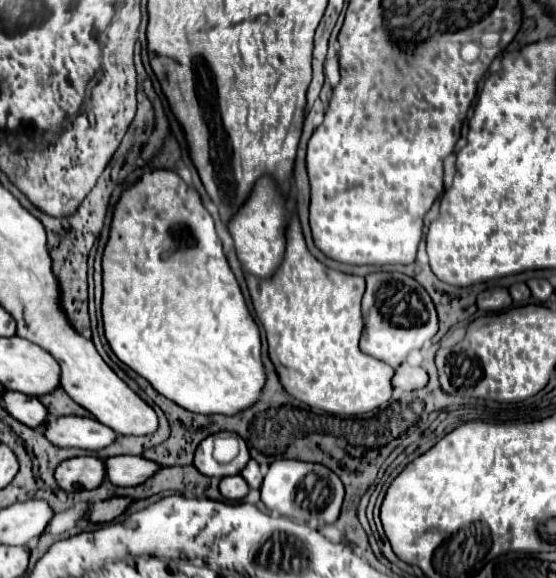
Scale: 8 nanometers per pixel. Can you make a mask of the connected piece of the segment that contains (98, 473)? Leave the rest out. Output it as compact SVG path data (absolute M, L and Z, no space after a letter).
M93 456L69 458L69 460L59 462L59 466L55 468L55 482L65 492L97 488L103 480L105 480L103 460L93 458Z

